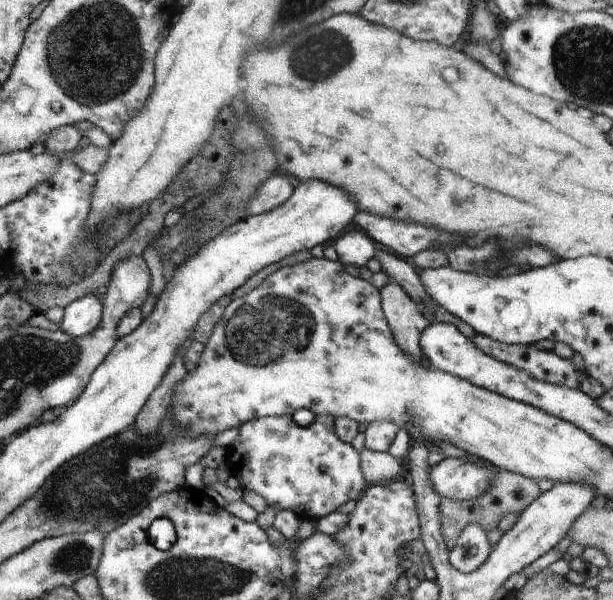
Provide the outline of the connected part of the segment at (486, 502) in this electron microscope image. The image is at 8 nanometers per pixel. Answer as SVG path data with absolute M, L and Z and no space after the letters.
M498 469L494 478L494 490L485 493L475 501L455 501L442 498L439 509L441 514L441 533L448 550L452 550L457 543L460 533L469 524L479 524L485 531L494 530L502 524L502 519L508 514L520 514L542 492L538 482L530 477Z

